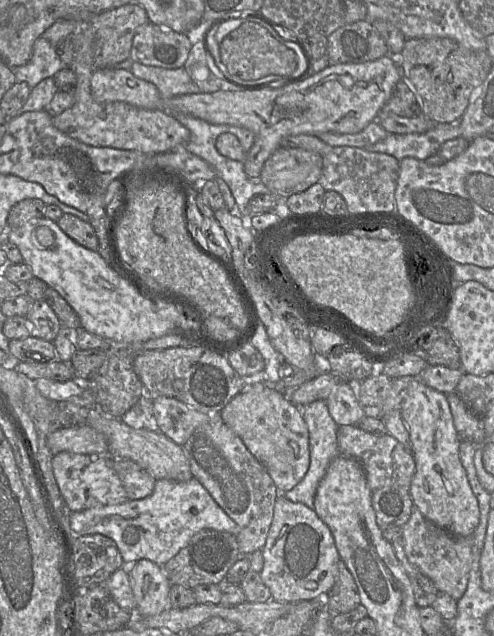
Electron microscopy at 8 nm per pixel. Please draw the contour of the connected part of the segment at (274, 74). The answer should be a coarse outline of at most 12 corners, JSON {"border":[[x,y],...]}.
{"border":[[232,19],[218,42],[232,82],[295,78],[310,58],[279,25]]}

